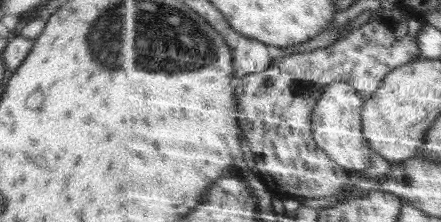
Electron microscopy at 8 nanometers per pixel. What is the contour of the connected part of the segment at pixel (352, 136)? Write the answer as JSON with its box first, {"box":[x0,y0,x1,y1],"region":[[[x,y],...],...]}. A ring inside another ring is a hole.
{"box":[312,81,374,172],"region":[[[342,81],[334,83],[326,89],[312,118],[313,132],[317,143],[344,168],[356,172],[363,172],[372,164],[374,150],[365,136],[363,112],[365,97],[351,84]]]}

